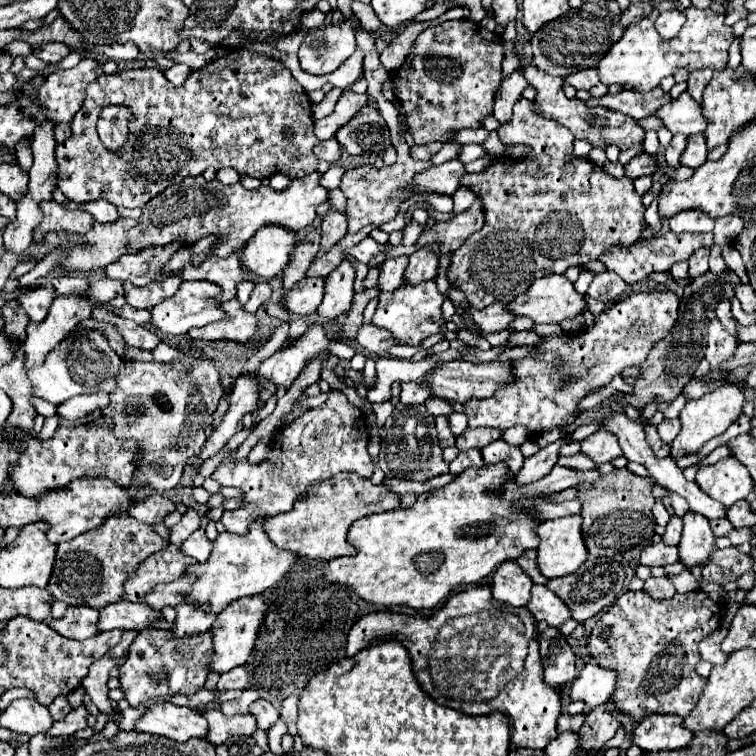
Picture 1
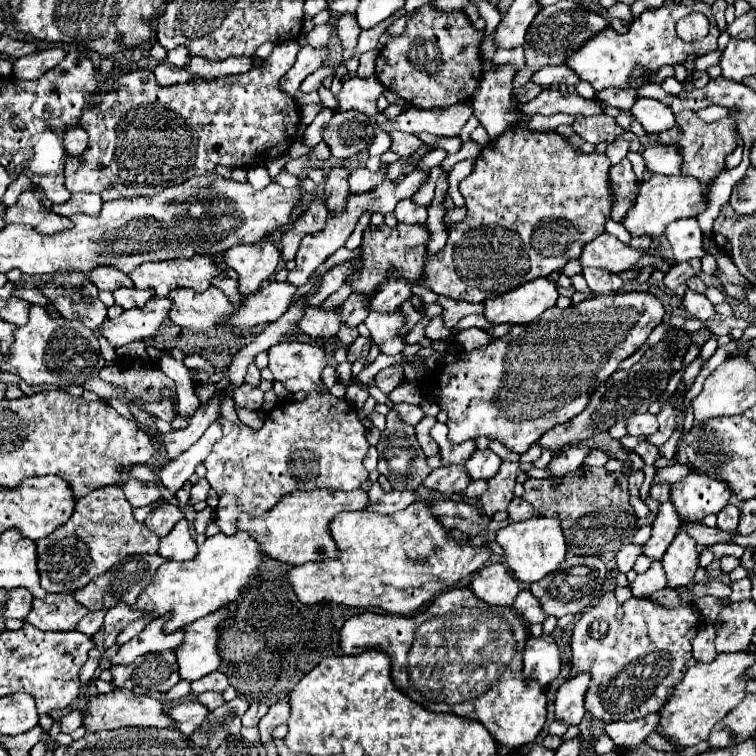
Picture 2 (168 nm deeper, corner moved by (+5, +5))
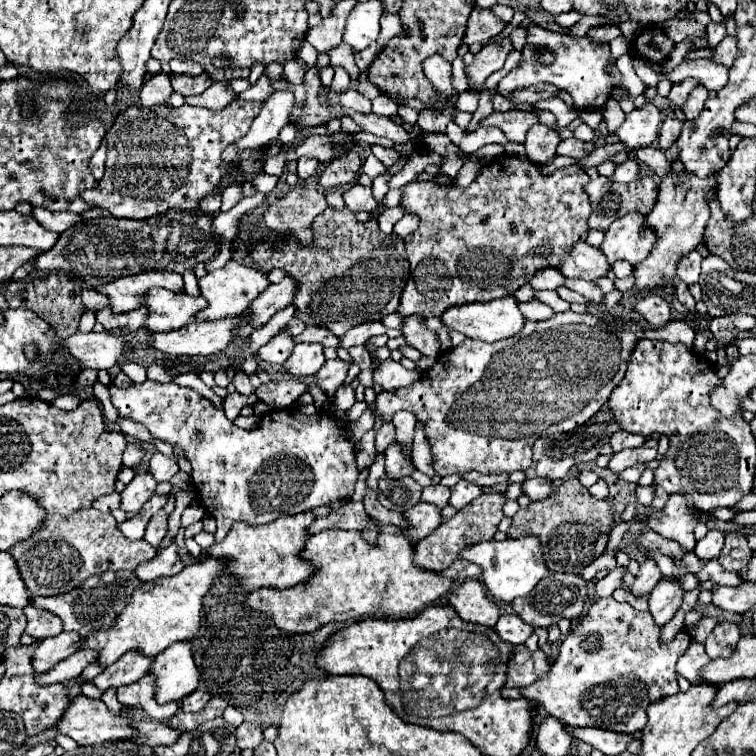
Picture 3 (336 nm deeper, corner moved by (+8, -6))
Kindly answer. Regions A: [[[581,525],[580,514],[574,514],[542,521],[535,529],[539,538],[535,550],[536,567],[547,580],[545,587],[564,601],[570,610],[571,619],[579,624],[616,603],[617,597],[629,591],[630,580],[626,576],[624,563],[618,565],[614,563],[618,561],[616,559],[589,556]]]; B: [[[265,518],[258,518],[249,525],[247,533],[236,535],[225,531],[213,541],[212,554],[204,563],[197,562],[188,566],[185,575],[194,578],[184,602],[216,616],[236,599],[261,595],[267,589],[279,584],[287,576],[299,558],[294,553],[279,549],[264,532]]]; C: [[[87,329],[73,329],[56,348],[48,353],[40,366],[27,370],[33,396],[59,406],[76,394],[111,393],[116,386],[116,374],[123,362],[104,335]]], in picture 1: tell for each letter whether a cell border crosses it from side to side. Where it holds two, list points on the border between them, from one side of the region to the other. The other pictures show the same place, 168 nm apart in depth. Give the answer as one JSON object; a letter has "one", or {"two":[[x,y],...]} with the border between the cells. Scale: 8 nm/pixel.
{"A":{"two":[[589,556],[574,572],[547,580]]},"B":"one","C":"one"}

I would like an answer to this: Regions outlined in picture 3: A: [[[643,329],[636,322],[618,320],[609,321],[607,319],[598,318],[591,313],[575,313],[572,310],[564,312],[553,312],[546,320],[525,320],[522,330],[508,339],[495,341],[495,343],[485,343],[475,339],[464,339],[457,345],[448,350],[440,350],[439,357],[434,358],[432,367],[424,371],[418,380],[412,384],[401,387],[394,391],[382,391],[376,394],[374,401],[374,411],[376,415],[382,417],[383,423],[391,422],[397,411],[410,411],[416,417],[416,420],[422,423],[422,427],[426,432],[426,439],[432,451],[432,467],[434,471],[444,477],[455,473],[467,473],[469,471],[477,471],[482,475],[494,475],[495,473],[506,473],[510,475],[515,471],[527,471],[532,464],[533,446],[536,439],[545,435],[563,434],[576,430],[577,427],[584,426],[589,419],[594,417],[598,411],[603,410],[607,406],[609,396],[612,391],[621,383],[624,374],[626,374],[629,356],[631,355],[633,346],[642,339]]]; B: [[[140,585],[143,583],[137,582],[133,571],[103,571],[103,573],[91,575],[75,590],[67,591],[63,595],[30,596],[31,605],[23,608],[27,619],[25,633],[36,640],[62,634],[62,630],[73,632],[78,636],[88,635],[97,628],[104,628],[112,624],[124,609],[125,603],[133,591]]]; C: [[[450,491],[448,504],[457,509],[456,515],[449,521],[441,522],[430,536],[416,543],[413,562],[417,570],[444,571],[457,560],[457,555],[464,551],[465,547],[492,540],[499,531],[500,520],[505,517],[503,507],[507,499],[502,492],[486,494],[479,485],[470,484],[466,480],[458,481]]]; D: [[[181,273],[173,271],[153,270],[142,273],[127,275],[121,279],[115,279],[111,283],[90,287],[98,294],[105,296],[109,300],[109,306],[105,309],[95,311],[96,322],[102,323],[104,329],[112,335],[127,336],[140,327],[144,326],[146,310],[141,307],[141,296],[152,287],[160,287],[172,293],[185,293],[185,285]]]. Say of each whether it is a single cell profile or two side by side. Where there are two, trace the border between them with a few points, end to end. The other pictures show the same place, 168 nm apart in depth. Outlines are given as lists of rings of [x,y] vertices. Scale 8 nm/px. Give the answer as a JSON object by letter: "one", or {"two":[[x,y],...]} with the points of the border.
{"A":"one","B":{"two":[[31,604],[38,609],[51,611],[60,619],[63,629]]},"C":{"two":[[483,492],[470,501],[457,511]]},"D":{"two":[[109,306],[108,308],[113,313],[126,312],[140,307]]}}

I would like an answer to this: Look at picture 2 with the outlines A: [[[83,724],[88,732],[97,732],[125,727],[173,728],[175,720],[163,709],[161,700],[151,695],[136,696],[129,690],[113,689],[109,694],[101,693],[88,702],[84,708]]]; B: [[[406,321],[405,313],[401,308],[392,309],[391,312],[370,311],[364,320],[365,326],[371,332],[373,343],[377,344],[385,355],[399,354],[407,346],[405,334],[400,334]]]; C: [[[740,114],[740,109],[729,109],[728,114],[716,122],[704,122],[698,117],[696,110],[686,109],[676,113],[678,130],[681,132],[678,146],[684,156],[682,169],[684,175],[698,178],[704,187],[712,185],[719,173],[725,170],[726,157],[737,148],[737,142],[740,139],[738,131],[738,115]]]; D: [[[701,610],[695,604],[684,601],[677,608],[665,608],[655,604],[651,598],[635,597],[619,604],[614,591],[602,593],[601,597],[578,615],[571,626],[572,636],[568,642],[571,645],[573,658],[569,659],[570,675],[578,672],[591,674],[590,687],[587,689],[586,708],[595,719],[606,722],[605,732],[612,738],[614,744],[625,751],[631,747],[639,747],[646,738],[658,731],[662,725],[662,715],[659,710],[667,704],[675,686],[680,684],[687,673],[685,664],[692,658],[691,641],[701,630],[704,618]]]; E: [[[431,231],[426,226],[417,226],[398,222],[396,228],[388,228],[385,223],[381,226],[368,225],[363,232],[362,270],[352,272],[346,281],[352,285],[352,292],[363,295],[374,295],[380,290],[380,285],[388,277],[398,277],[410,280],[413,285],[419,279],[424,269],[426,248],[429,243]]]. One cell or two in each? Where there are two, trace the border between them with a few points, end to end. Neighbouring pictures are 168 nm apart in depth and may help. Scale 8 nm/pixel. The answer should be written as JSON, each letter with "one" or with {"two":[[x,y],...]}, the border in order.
{"A":"one","B":"one","C":"one","D":{"two":[[657,713],[652,711],[636,719],[619,719],[606,723]]},"E":"one"}

